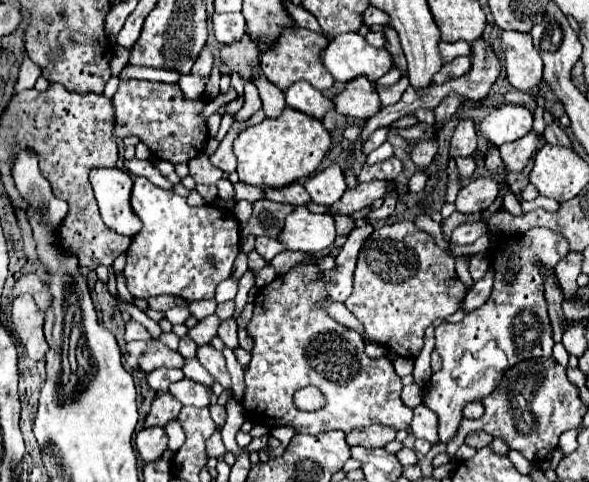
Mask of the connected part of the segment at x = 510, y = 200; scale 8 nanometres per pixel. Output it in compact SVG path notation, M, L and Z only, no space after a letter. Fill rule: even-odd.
M502 191L502 193L504 193L504 207L506 207L510 213L514 213L514 215L522 215L524 211L522 211L516 195L514 195L512 191Z

